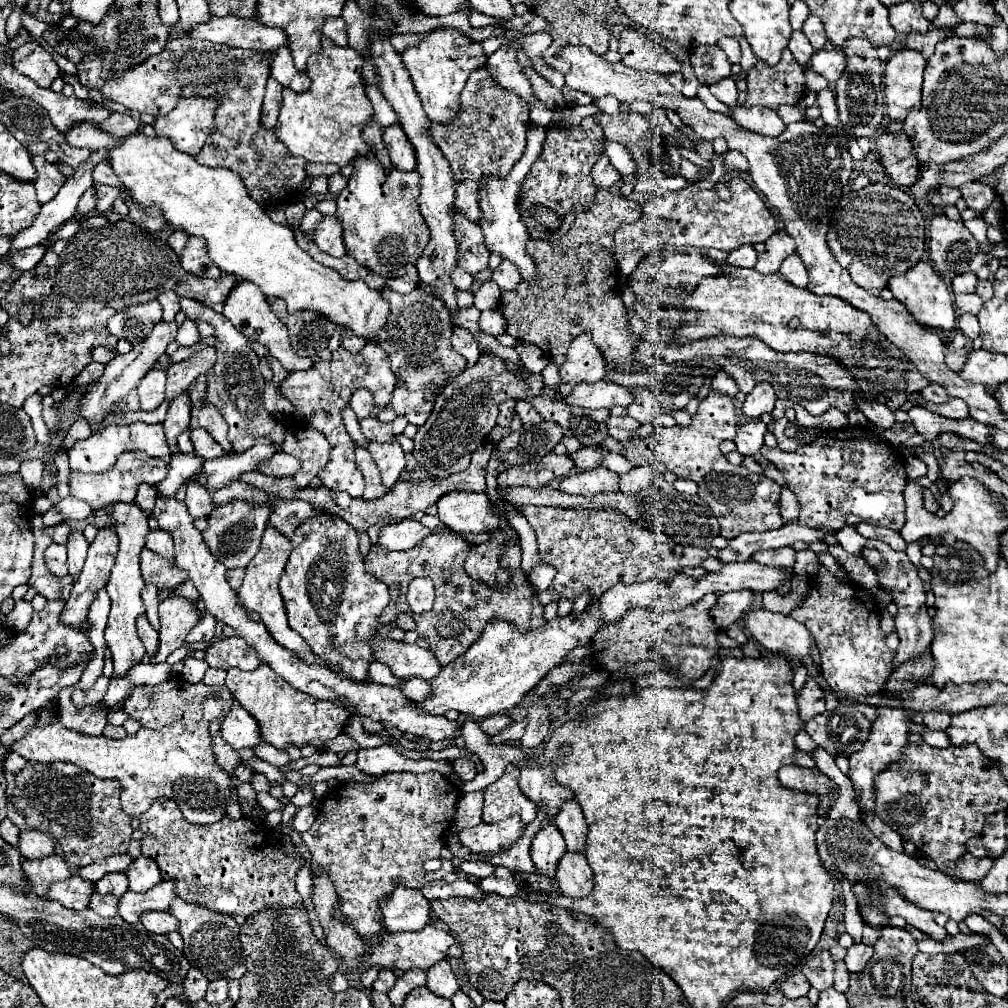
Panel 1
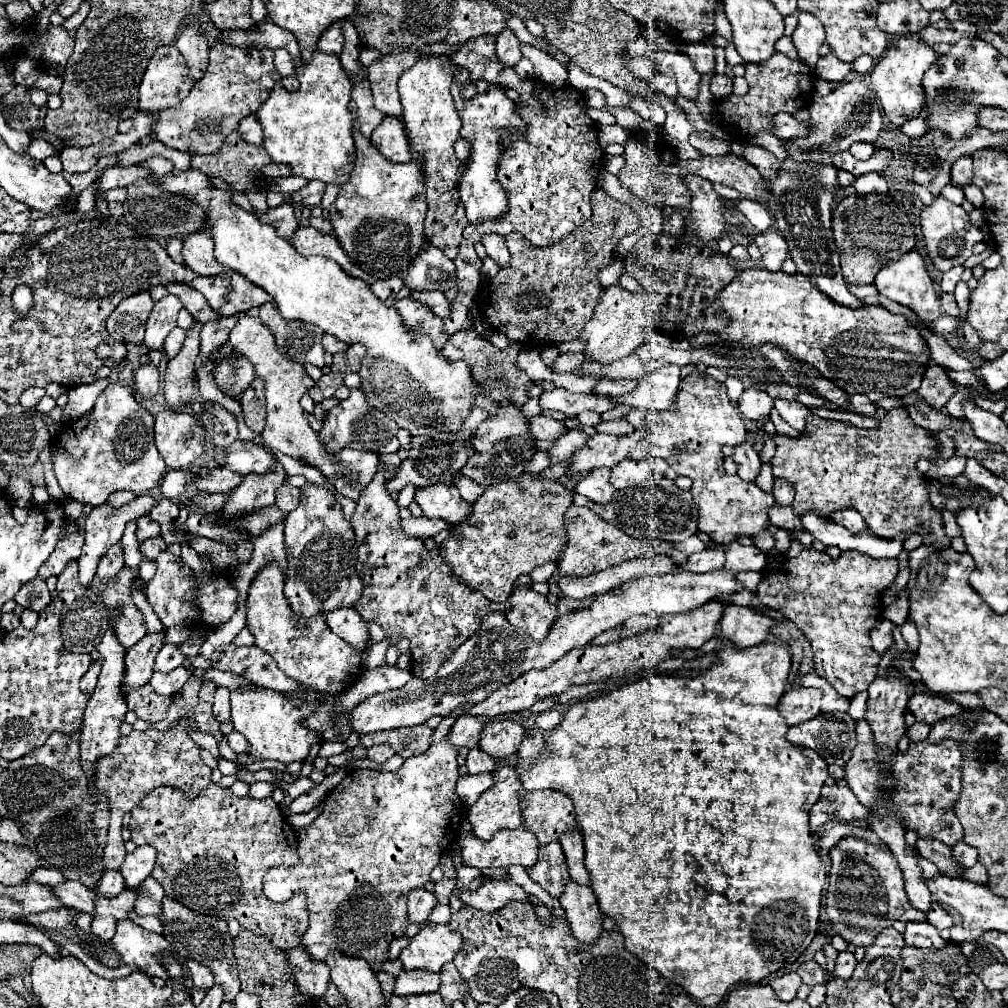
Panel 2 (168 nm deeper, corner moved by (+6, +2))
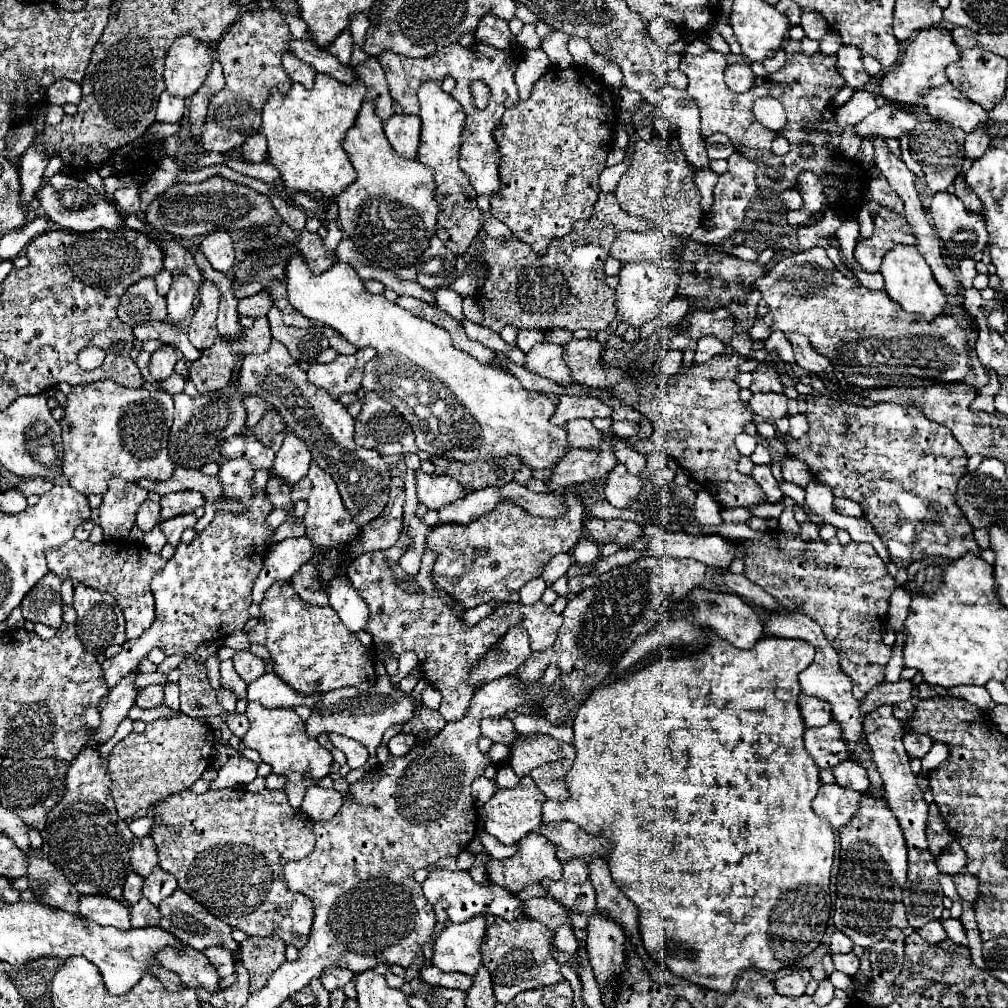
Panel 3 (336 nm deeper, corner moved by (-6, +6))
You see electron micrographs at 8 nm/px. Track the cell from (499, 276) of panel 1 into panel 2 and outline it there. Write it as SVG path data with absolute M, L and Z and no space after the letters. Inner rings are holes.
M496 233L484 235L482 237L482 243L486 247L488 257L492 257L498 263L498 267L506 269L510 265L510 253L506 249L506 243L504 243L504 237L502 235L496 235Z

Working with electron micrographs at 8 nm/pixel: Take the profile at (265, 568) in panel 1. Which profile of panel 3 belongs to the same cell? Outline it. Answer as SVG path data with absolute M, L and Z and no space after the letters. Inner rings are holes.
M284 581L274 583L266 591L260 603L260 619L248 631L248 639L268 647L274 673L296 689L296 693L318 695L348 685L366 691L376 683L374 649L362 645L332 607L306 605L294 593L292 585Z

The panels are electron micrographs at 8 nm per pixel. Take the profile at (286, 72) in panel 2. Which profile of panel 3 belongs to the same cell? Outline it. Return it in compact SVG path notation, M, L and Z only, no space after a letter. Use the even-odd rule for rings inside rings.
M286 51L282 55L282 67L284 67L284 71L288 73L293 83L300 83L307 89L312 89L316 75L315 69L300 61L292 51Z

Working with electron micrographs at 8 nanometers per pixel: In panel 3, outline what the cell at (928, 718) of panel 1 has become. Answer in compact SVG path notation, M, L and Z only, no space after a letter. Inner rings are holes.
M906 733L904 735L904 745L906 745L906 753L908 753L910 759L922 759L930 751L932 739L928 735Z

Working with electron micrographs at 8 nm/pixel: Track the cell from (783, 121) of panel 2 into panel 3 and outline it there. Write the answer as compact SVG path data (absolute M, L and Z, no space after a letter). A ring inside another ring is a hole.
M860 89L860 91L854 91L852 99L838 109L838 113L834 113L834 121L838 127L846 127L846 125L856 125L860 123L864 117L868 117L872 111L878 109L876 105L876 95L868 89Z

